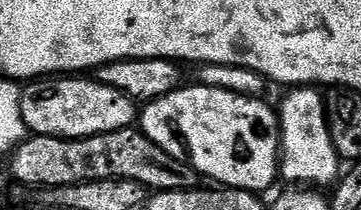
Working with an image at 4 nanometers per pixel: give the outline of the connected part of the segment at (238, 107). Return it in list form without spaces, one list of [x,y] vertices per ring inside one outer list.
[[[201,84],[183,85],[182,89],[172,92],[168,96],[160,96],[156,100],[145,103],[140,110],[140,129],[143,134],[148,136],[148,140],[152,140],[152,144],[156,144],[156,148],[164,148],[164,152],[168,152],[168,156],[176,156],[176,160],[181,162],[189,162],[203,179],[211,178],[211,183],[217,184],[222,188],[232,190],[248,190],[251,192],[263,192],[275,181],[280,178],[280,131],[278,129],[278,111],[272,105],[261,102],[263,99],[258,96],[249,94],[237,94],[236,92],[228,92],[224,88],[212,88]]]

